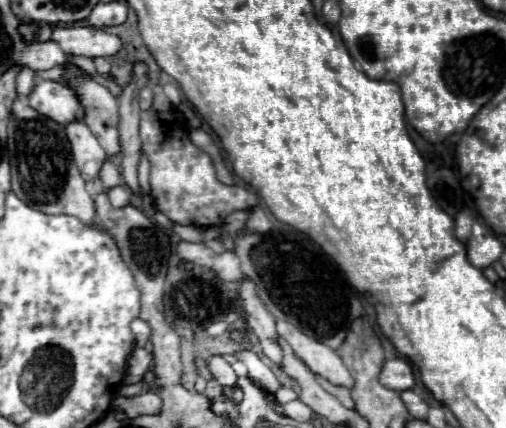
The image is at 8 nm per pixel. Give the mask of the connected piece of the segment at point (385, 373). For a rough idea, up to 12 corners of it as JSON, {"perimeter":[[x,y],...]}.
{"perimeter":[[404,358],[386,360],[380,382],[390,390],[410,390],[414,374]]}

